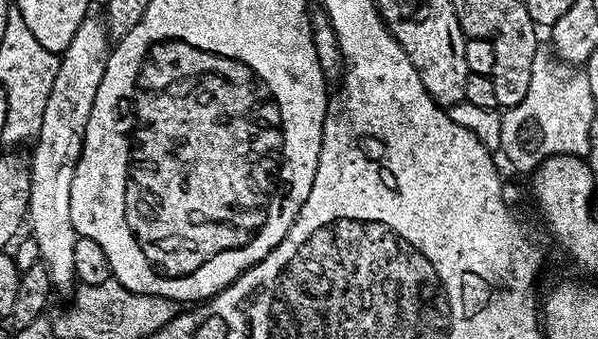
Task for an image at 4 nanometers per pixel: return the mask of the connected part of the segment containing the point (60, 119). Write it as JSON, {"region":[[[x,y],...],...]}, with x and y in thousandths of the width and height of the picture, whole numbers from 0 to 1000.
{"region":[[[142,53],[124,88],[124,112],[117,112],[117,136],[99,156],[100,192],[97,218],[90,230],[90,254],[84,263],[84,289],[77,289],[77,324],[70,333],[67,395],[52,428],[50,457],[50,596],[43,640],[45,681],[54,681],[54,708],[60,717],[65,776],[77,785],[84,808],[84,832],[95,864],[119,853],[129,835],[124,808],[124,714],[129,690],[124,655],[117,655],[117,537],[124,537],[124,501],[134,472],[134,445],[140,440],[140,398],[144,372],[151,360],[151,324],[157,324],[157,289],[164,277],[164,254],[171,242],[171,218],[181,192],[184,150],[184,109],[172,56]]]}

